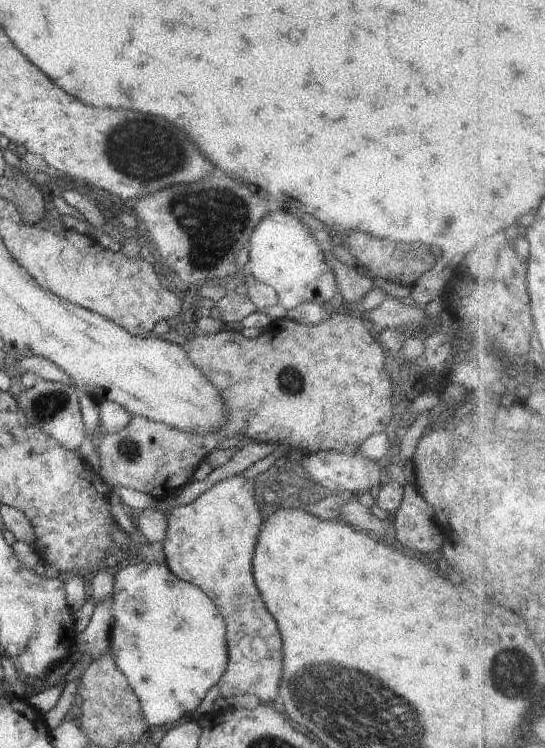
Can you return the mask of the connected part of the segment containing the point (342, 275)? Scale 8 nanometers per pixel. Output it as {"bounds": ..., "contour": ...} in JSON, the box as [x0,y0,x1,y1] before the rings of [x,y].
{"bounds":[323,245,374,305],"contour":[[[325,245],[323,248],[326,262],[328,262],[334,276],[337,280],[337,290],[349,303],[359,305],[366,294],[374,287],[373,281],[362,276],[359,270],[354,270],[350,266],[346,266],[344,262],[340,262],[337,255],[337,248],[333,245]]]}

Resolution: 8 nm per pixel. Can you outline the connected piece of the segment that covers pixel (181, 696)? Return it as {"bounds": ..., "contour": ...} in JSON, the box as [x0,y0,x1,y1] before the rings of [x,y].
{"bounds":[111,560,227,729],"contour":[[[150,560],[132,566],[123,563],[113,586],[111,655],[140,700],[146,724],[156,729],[176,724],[184,716],[193,717],[208,690],[220,682],[227,669],[226,624],[220,611],[198,586],[174,576],[166,565],[154,565]]]}

